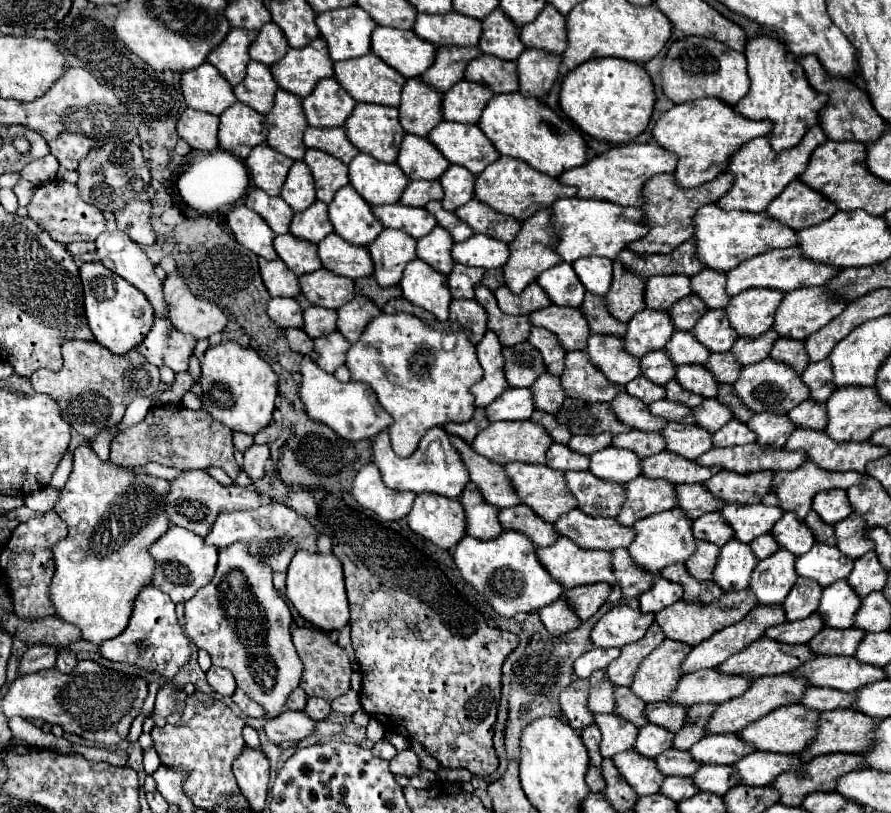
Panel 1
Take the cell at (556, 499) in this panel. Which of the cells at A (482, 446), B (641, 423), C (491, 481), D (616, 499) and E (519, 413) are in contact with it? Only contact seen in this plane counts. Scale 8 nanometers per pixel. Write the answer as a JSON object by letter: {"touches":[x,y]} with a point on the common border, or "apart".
{"A":{"touches":[524,462]},"B":"apart","C":{"touches":[511,485]},"D":{"touches":[569,490]},"E":"apart"}

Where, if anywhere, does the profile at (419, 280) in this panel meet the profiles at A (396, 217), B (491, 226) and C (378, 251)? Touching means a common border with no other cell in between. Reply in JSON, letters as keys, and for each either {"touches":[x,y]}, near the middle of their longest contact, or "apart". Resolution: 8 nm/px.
{"A":"apart","B":"apart","C":{"touches":[403,270]}}

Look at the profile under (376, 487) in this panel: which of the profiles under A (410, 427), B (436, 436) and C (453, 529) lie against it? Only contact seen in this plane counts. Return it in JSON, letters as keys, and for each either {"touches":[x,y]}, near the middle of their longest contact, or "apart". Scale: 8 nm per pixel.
{"A":"apart","B":{"touches":[387,486]},"C":{"touches":[411,506]}}

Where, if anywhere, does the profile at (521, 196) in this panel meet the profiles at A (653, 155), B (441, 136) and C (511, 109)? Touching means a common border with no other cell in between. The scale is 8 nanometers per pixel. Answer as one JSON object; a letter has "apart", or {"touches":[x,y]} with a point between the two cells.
{"A":{"touches":[568,185]},"B":{"touches":[487,165]},"C":{"touches":[530,165]}}

